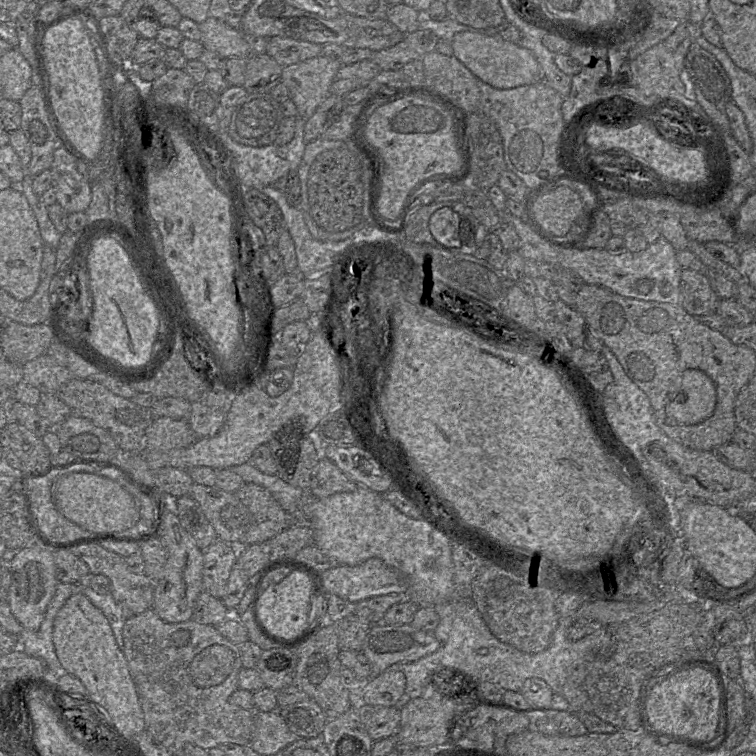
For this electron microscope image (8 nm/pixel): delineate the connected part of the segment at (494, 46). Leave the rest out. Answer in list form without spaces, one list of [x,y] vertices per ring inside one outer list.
[[[461,31],[451,41],[453,55],[477,78],[497,89],[511,89],[544,81],[542,70],[534,54],[520,46],[504,40],[499,35],[487,35],[484,31]]]

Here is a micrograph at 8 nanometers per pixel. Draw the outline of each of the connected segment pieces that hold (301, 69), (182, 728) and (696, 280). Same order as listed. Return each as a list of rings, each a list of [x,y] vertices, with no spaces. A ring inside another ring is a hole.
[[[318,55],[283,67],[281,81],[287,87],[299,117],[305,120],[310,118],[328,97],[331,84],[341,66],[339,59]]]
[[[153,609],[126,620],[123,641],[123,653],[145,714],[146,730],[172,755],[185,744],[194,744],[204,750],[224,744],[250,746],[254,737],[255,711],[230,703],[230,696],[239,689],[238,675],[243,668],[240,645],[224,637],[217,626],[200,624],[193,619],[167,623]]]
[[[682,269],[680,280],[680,305],[692,316],[714,314],[719,298],[705,273]]]

